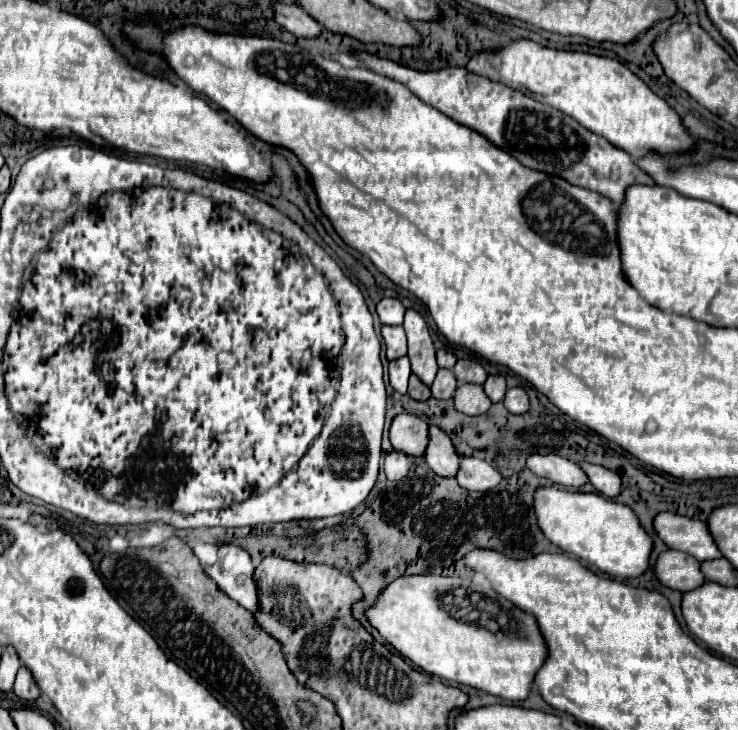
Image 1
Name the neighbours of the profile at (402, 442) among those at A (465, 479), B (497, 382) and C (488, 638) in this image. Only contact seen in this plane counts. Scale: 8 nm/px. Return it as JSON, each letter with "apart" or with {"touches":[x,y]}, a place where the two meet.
{"A":"apart","B":"apart","C":"apart"}

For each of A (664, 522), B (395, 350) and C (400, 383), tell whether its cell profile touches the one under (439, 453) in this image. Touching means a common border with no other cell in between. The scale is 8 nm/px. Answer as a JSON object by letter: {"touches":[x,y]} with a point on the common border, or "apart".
{"A":"apart","B":"apart","C":"apart"}

